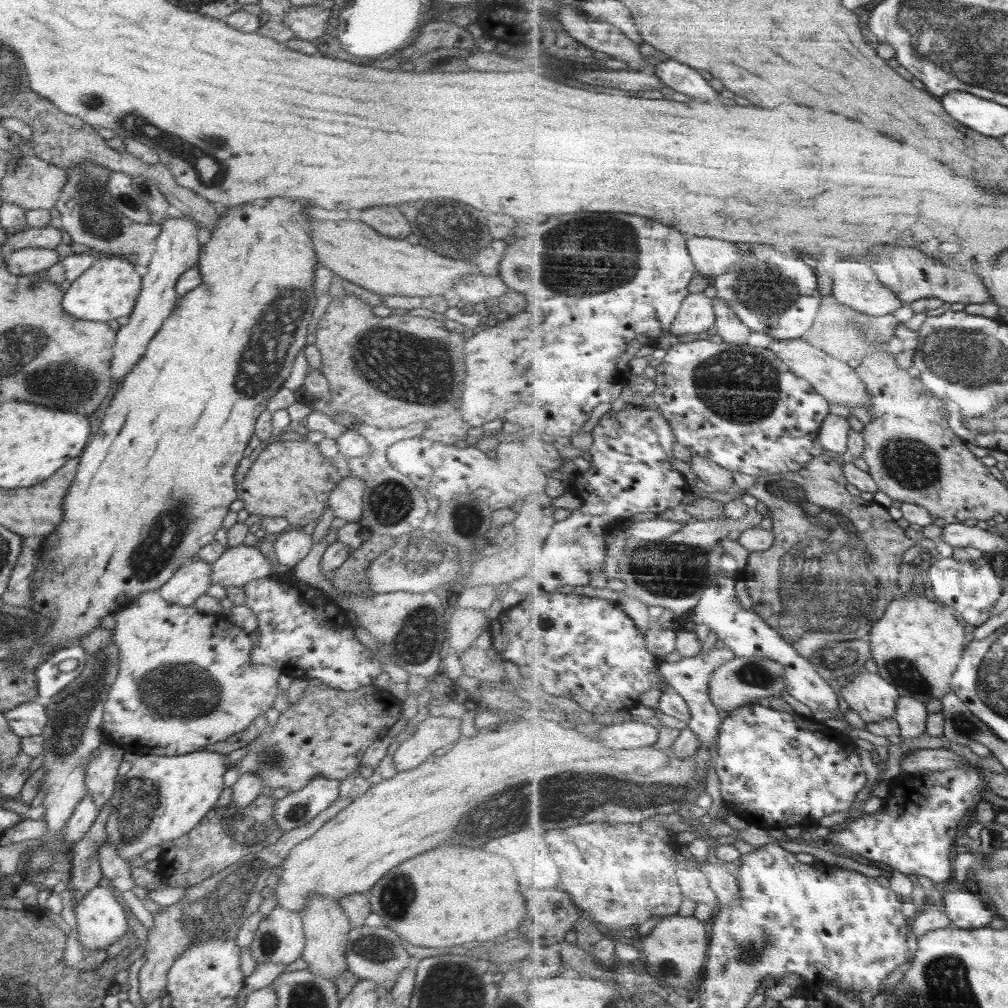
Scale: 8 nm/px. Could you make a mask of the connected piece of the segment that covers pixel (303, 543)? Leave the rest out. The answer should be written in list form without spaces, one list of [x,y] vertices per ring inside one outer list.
[[[291,528],[274,537],[274,550],[279,564],[294,568],[310,552],[312,536],[300,530]]]

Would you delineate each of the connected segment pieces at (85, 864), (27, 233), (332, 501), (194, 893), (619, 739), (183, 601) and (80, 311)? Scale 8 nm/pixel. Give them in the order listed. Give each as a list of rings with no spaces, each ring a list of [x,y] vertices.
[[[108,800],[105,808],[99,812],[96,821],[92,827],[88,828],[82,840],[75,844],[70,855],[71,859],[71,877],[69,888],[74,892],[74,901],[78,902],[88,896],[92,888],[96,888],[102,880],[103,874],[98,856],[98,847],[102,843],[108,842],[106,834],[106,820],[111,812],[111,806]]]
[[[28,227],[22,232],[10,235],[4,247],[1,257],[6,257],[23,248],[49,248],[57,250],[61,243],[61,230],[59,228]]]
[[[353,475],[336,484],[328,499],[332,517],[342,518],[349,523],[358,521],[363,512],[364,491],[366,486],[362,479]]]
[[[336,799],[333,804],[320,812],[316,818],[303,826],[281,833],[281,837],[271,845],[260,846],[250,854],[244,855],[238,862],[231,864],[203,880],[198,885],[184,889],[184,898],[170,906],[163,906],[162,912],[154,913],[154,927],[148,929],[148,940],[143,957],[146,962],[139,971],[139,993],[141,1002],[150,1005],[160,996],[168,984],[170,966],[186,951],[194,940],[232,940],[237,937],[240,926],[250,918],[265,899],[260,895],[264,892],[266,876],[271,872],[279,872],[282,863],[296,844],[312,836],[328,820],[339,814],[350,802]]]
[[[642,721],[610,724],[598,733],[599,740],[609,748],[640,749],[652,747],[660,740],[661,728]]]
[[[199,560],[182,565],[157,591],[169,603],[190,606],[196,598],[206,594],[211,584],[212,566]]]
[[[96,257],[91,268],[72,282],[64,292],[62,308],[78,320],[108,322],[122,316],[129,316],[141,291],[142,280],[137,272],[134,259],[122,257]]]

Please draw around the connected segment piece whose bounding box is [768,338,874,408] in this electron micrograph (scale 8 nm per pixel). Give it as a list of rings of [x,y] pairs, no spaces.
[[[785,339],[776,340],[776,343],[768,346],[772,351],[780,355],[780,359],[788,364],[796,375],[807,378],[811,381],[816,389],[816,392],[827,397],[831,402],[836,404],[846,404],[846,406],[862,408],[872,408],[872,393],[868,389],[868,385],[864,383],[861,376],[858,376],[856,368],[852,368],[848,362],[843,362],[834,356],[830,356],[828,352],[820,350],[815,345],[802,339]]]

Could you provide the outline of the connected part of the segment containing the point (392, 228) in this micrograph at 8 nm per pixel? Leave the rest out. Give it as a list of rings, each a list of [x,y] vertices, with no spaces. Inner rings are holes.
[[[376,206],[360,212],[360,220],[375,232],[392,239],[405,240],[410,234],[407,219],[394,206]]]

